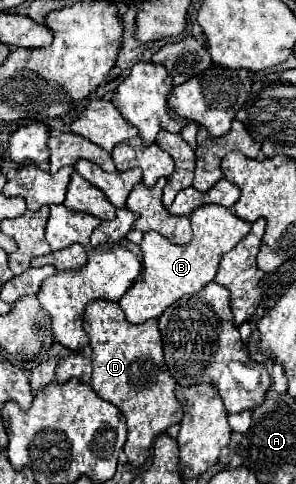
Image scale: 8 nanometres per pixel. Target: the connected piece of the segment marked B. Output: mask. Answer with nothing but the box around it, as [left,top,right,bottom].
[119,205,251,325]

